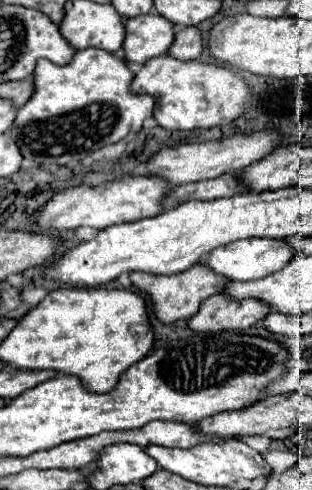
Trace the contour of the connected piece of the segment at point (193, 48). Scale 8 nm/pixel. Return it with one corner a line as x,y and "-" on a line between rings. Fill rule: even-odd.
189,26
189,28
183,28
175,34
175,40
173,40
167,54
181,60
181,62
189,62
189,60
197,60
201,50
203,50
203,42
201,42
199,30

